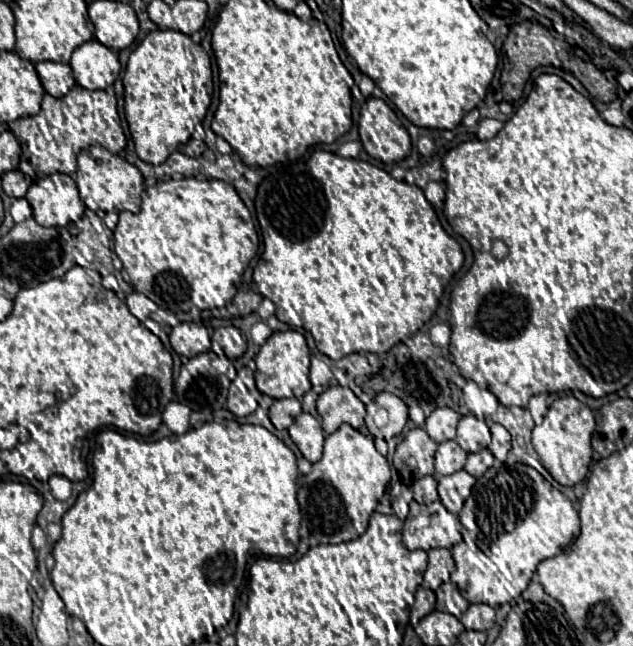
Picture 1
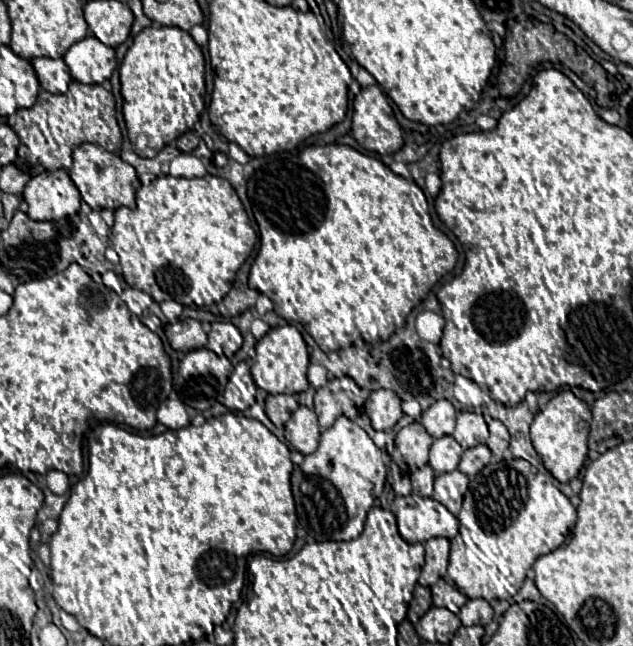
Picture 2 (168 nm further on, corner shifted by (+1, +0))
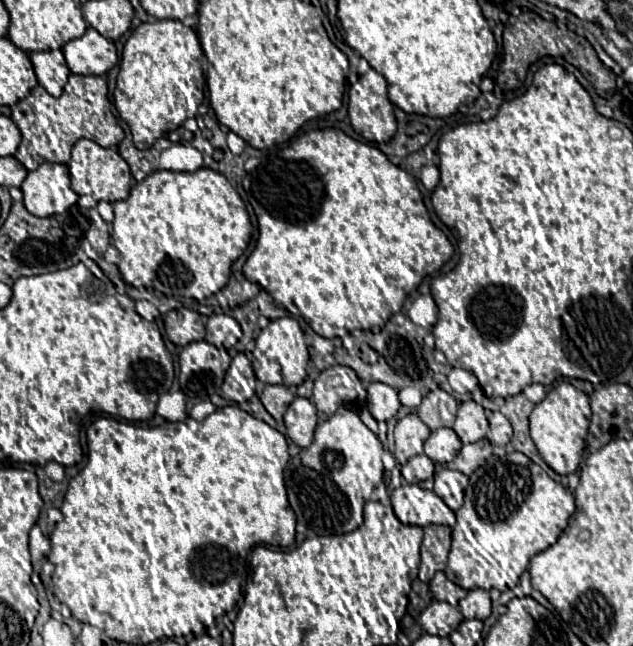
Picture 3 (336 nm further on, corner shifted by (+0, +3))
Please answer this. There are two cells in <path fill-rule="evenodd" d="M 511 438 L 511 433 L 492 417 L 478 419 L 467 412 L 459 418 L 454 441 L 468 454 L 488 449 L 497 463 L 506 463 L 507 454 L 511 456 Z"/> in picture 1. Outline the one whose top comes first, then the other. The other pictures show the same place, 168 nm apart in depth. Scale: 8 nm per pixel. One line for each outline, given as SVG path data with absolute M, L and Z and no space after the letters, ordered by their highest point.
M467 412L459 418L454 441L468 454L482 452L490 447L491 431L485 419L478 419Z
M492 417L485 418L488 428L491 431L492 442L488 450L491 451L497 463L506 463L507 454L511 456L511 433L502 424L495 423Z

